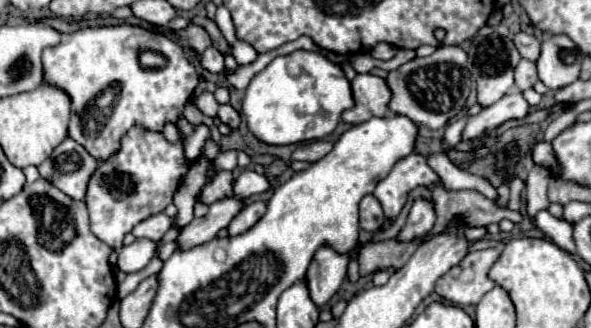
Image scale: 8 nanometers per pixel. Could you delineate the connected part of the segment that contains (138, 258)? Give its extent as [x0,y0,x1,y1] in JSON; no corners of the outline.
[117,238,157,274]

